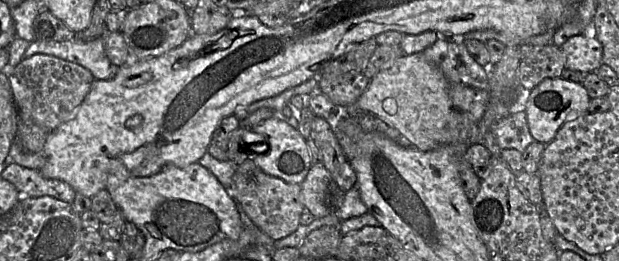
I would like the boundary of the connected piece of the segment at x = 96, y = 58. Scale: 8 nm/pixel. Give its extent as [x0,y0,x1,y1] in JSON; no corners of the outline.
[24,37,119,80]

